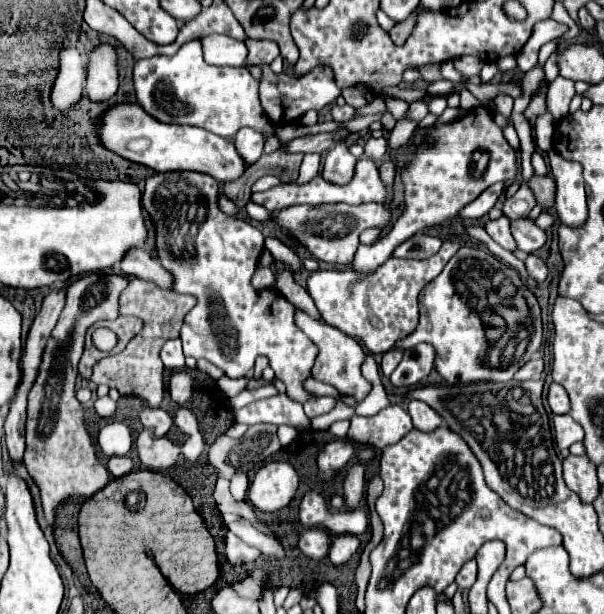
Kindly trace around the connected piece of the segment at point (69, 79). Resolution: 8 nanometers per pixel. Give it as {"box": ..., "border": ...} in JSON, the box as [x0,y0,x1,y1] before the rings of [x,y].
{"box":[49,45,88,114],"border":[[[69,45],[59,49],[59,57],[59,72],[49,102],[55,112],[67,114],[81,100],[88,56],[82,55],[77,46]]]}

